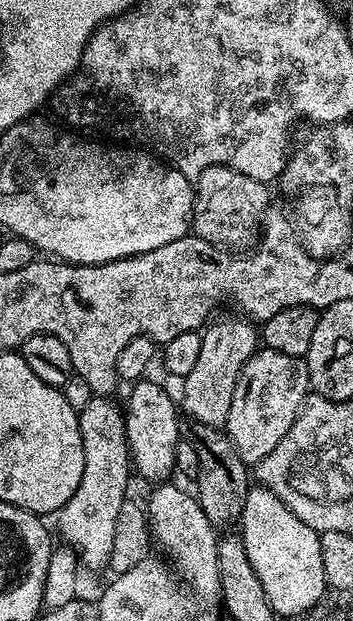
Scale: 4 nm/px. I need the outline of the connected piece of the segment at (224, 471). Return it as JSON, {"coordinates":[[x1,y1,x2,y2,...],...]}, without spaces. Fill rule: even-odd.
{"coordinates":[[213,425,195,428,194,434,189,434,189,441,196,447,198,460,198,475,196,478,196,496,208,523,216,531,230,529,239,524,244,511,246,492,252,488,252,477,248,467,240,459,236,447,230,442,225,432,219,431]]}

